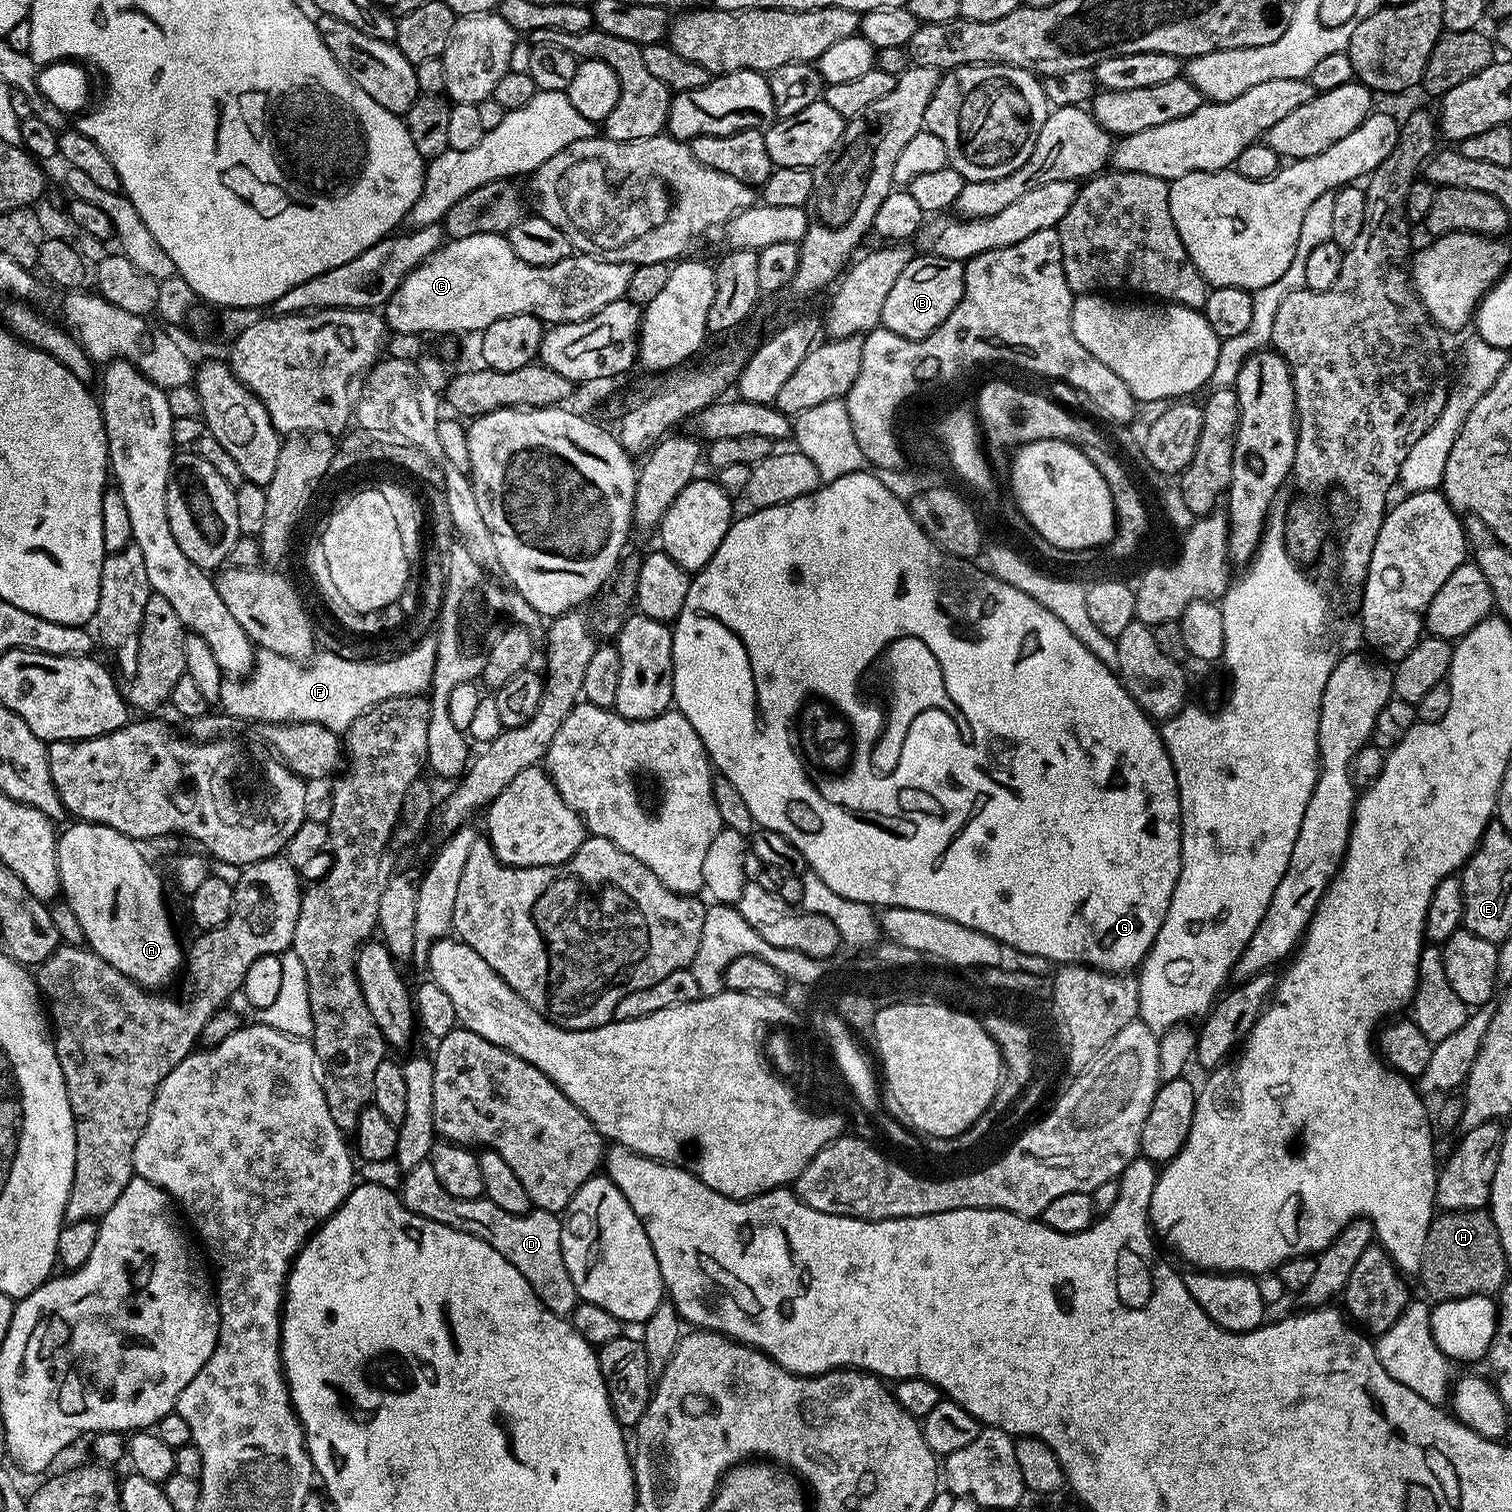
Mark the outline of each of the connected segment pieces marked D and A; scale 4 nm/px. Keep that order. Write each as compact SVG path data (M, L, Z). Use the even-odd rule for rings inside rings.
M431 1162L419 1164L414 1166L414 1170L403 1173L398 1195L414 1214L482 1238L482 1242L494 1246L494 1250L498 1250L498 1254L509 1260L522 1274L522 1278L530 1282L534 1294L538 1294L538 1298L551 1312L565 1318L571 1317L578 1297L570 1270L566 1270L566 1262L562 1258L562 1220L557 1213L533 1210L525 1216L519 1216L494 1206L494 1202L487 1198L454 1198L454 1194L446 1194L442 1182L438 1182Z
M72 822L68 829L59 833L56 841L56 861L63 903L74 910L78 923L82 925L84 939L91 951L98 953L110 966L126 974L135 984L156 990L176 971L181 971L186 956L180 953L180 940L172 929L168 908L164 905L164 884L150 861L144 857L139 843L130 836L123 836L105 824Z

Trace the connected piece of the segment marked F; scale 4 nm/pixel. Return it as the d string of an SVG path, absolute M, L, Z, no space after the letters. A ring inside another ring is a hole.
M429 634L408 649L409 652L401 651L388 661L348 661L336 653L321 651L305 664L260 650L243 682L226 682L222 686L218 704L224 714L245 722L253 720L259 726L321 724L331 732L344 734L364 711L378 702L429 691L428 683L433 683L436 665L436 636Z

